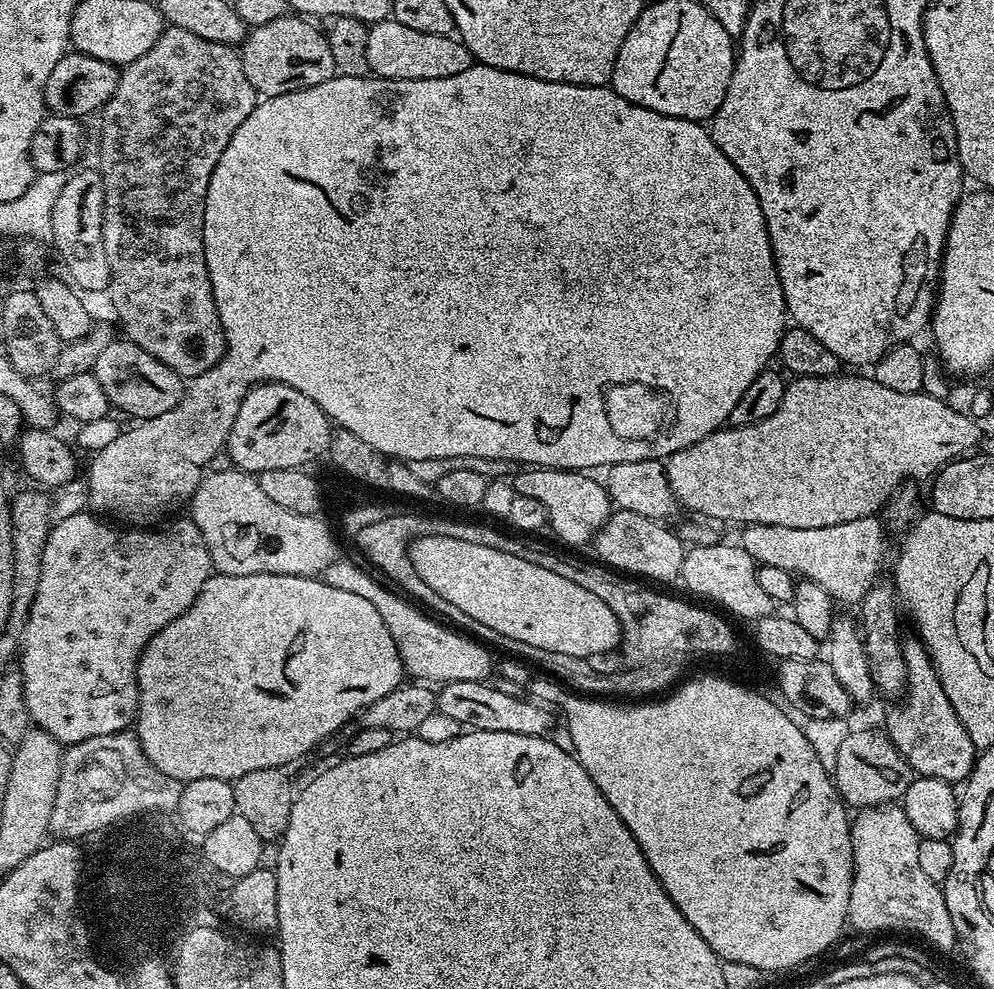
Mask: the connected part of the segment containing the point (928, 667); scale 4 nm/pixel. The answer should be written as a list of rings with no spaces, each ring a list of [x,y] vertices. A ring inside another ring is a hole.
[[[919,638],[911,639],[903,641],[908,675],[906,691],[902,696],[904,705],[889,710],[886,731],[916,776],[938,778],[956,786],[959,780],[960,783],[967,781],[972,773],[978,749],[970,734],[966,734],[954,706],[950,706],[950,698],[946,698],[946,690],[942,688],[940,675],[932,665],[932,657]]]

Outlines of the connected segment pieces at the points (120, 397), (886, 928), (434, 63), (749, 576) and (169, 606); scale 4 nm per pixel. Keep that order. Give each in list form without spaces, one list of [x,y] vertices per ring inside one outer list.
[[[127,338],[113,339],[98,362],[92,367],[102,390],[106,390],[106,398],[113,409],[125,412],[128,416],[136,416],[137,421],[158,418],[158,414],[166,414],[166,410],[174,410],[184,397],[185,381],[170,366],[158,362],[154,354],[146,354],[142,346]]]
[[[903,807],[861,809],[851,826],[853,879],[848,907],[851,931],[913,932],[940,952],[955,949],[958,941],[954,922],[950,922],[950,910],[946,910],[943,887],[932,882],[919,865],[918,846],[922,838],[910,825]]]
[[[391,18],[378,20],[369,27],[366,58],[370,61],[371,75],[382,80],[450,78],[474,63],[472,51],[455,35],[422,34],[422,30],[410,30],[410,26],[402,26],[402,22]]]
[[[719,542],[710,546],[698,545],[689,547],[685,551],[679,579],[684,580],[685,586],[694,595],[701,596],[701,598],[696,597],[701,601],[725,613],[733,612],[734,615],[741,616],[744,620],[755,622],[764,616],[773,615],[774,612],[774,601],[770,598],[770,594],[765,594],[762,586],[758,586],[757,567],[756,561],[750,554],[746,554],[746,550],[741,548],[739,543]]]
[[[83,511],[76,512],[73,516],[64,516],[61,520],[59,517],[53,523],[50,534],[46,538],[46,550],[42,550],[42,579],[38,581],[38,594],[32,603],[30,618],[26,622],[22,655],[18,660],[18,671],[24,680],[24,697],[28,707],[28,719],[35,727],[46,730],[46,734],[54,737],[61,746],[86,742],[86,738],[98,738],[98,734],[114,734],[133,727],[140,697],[136,671],[142,650],[150,642],[150,638],[154,634],[158,634],[158,630],[162,630],[162,626],[174,622],[174,618],[178,618],[192,605],[194,598],[198,598],[202,586],[214,572],[210,550],[202,538],[202,530],[198,530],[198,526],[191,518],[176,520],[169,528],[125,530],[91,511]]]

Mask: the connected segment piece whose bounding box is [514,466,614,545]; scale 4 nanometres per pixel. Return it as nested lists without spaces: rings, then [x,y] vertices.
[[[528,466],[514,477],[514,487],[519,495],[538,498],[538,502],[542,502],[542,506],[546,506],[549,513],[564,512],[568,508],[568,540],[572,544],[591,545],[600,527],[608,521],[608,517],[614,511],[608,491],[598,486],[591,474],[585,474],[580,470]]]

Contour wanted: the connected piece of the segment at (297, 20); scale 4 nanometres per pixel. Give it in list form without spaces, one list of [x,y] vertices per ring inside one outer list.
[[[289,14],[251,29],[240,46],[240,61],[246,78],[257,95],[278,97],[294,90],[309,88],[337,75],[327,35],[305,17]]]

